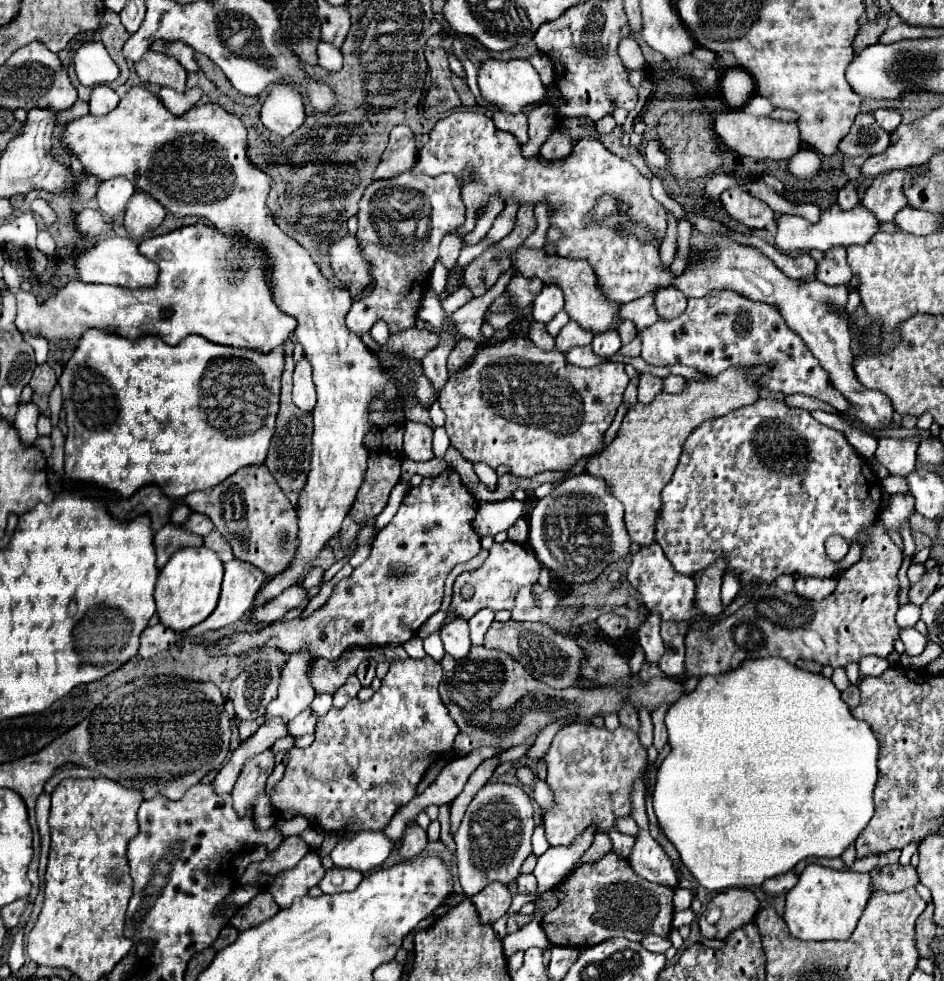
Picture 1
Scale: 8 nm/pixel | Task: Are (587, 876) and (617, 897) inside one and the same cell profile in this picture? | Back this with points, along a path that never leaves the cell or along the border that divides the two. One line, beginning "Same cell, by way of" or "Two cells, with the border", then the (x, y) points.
Same cell, by way of (599, 893)

